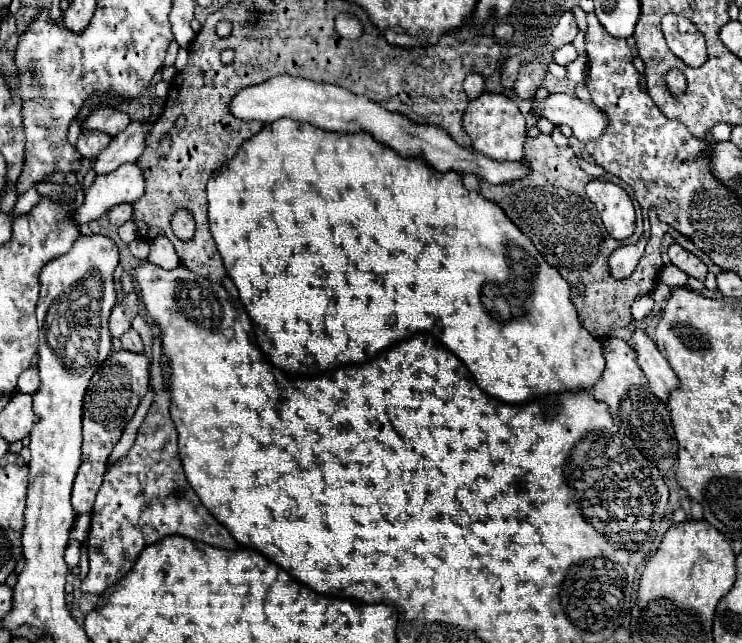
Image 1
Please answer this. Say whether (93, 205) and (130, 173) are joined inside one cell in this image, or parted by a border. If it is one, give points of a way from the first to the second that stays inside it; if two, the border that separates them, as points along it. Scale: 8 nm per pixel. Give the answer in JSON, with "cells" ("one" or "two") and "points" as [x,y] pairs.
{"cells":"one","points":[[114,187]]}

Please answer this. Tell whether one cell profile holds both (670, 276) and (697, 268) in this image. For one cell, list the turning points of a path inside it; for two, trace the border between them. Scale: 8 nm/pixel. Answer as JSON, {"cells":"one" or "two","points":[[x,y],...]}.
{"cells":"two","points":[[672,264],[676,266],[676,268],[682,270],[682,272],[685,272],[689,277]]}

